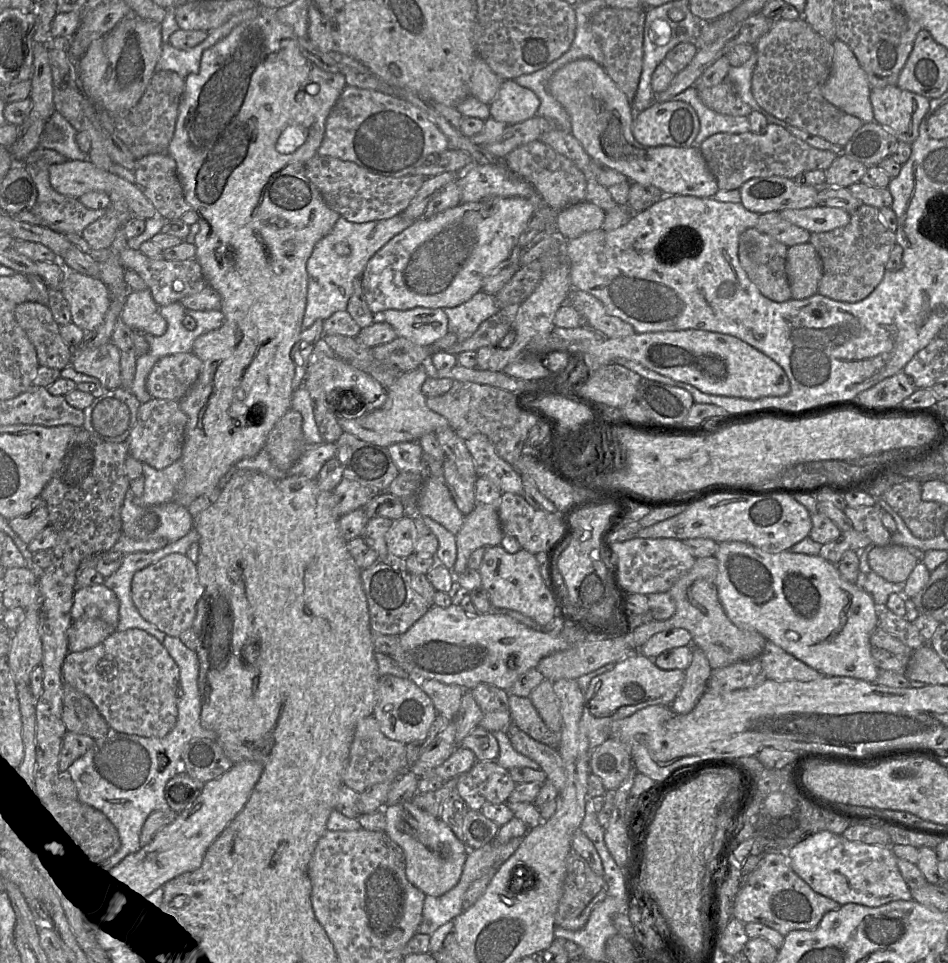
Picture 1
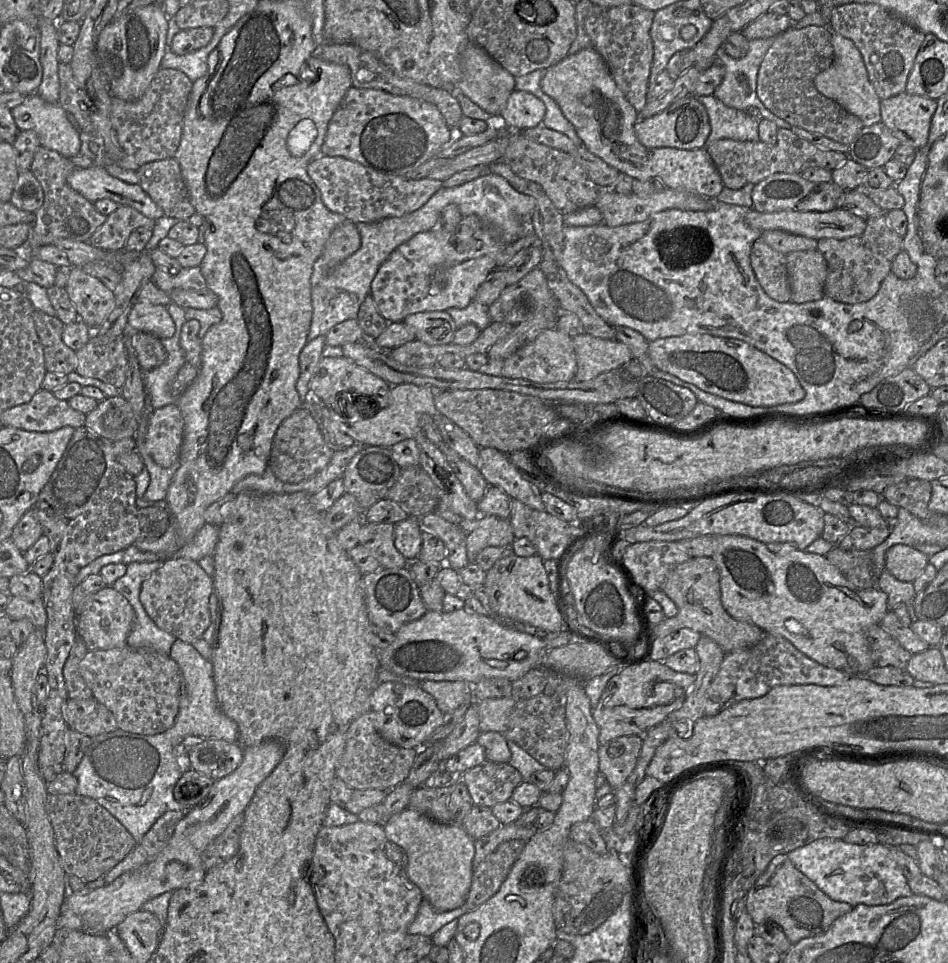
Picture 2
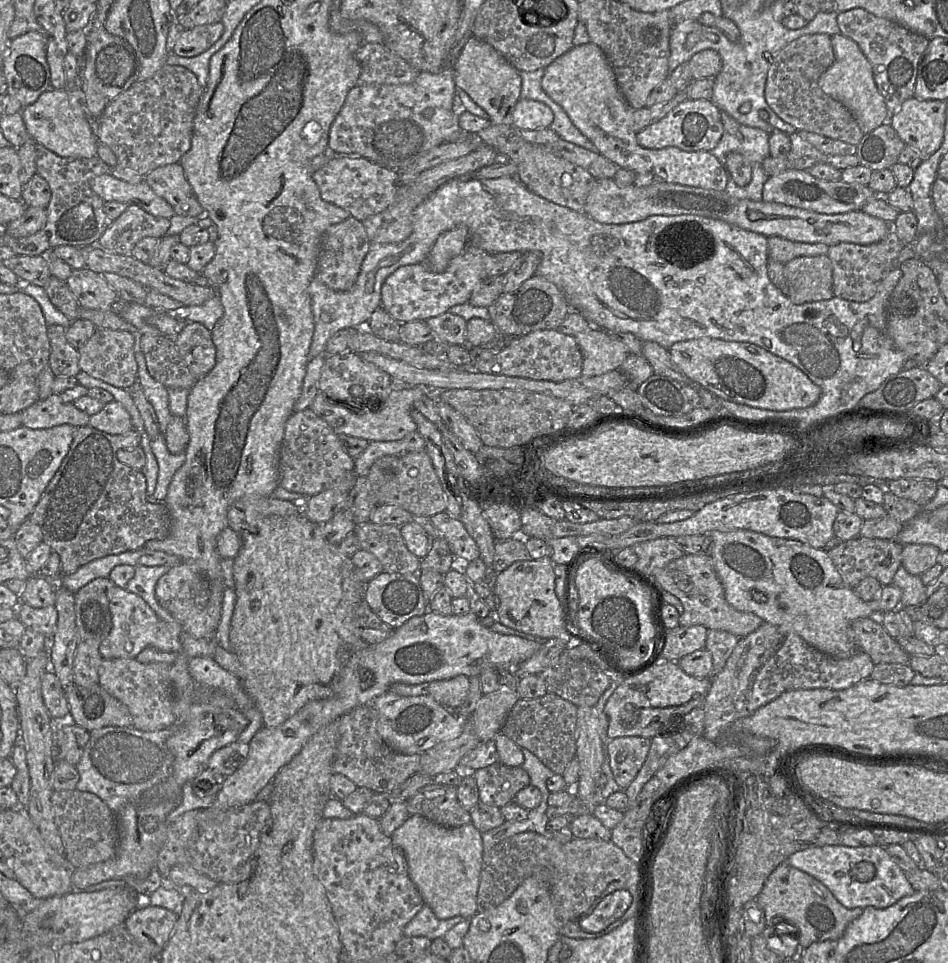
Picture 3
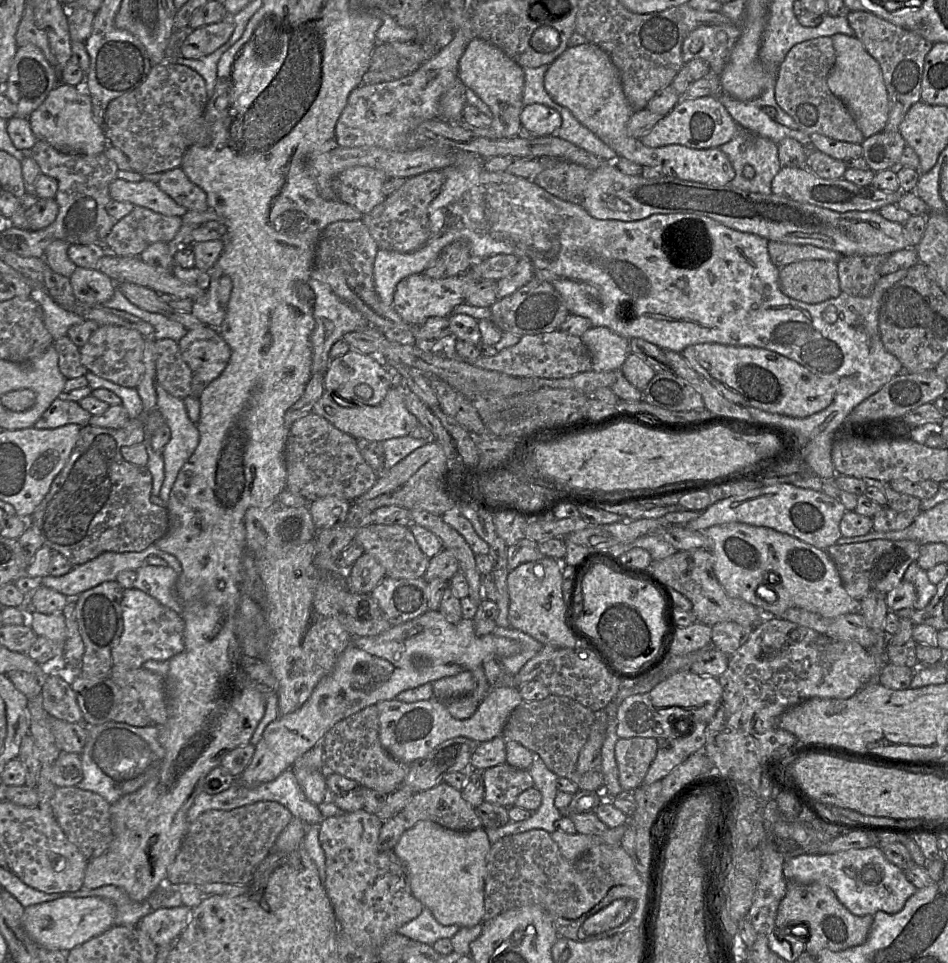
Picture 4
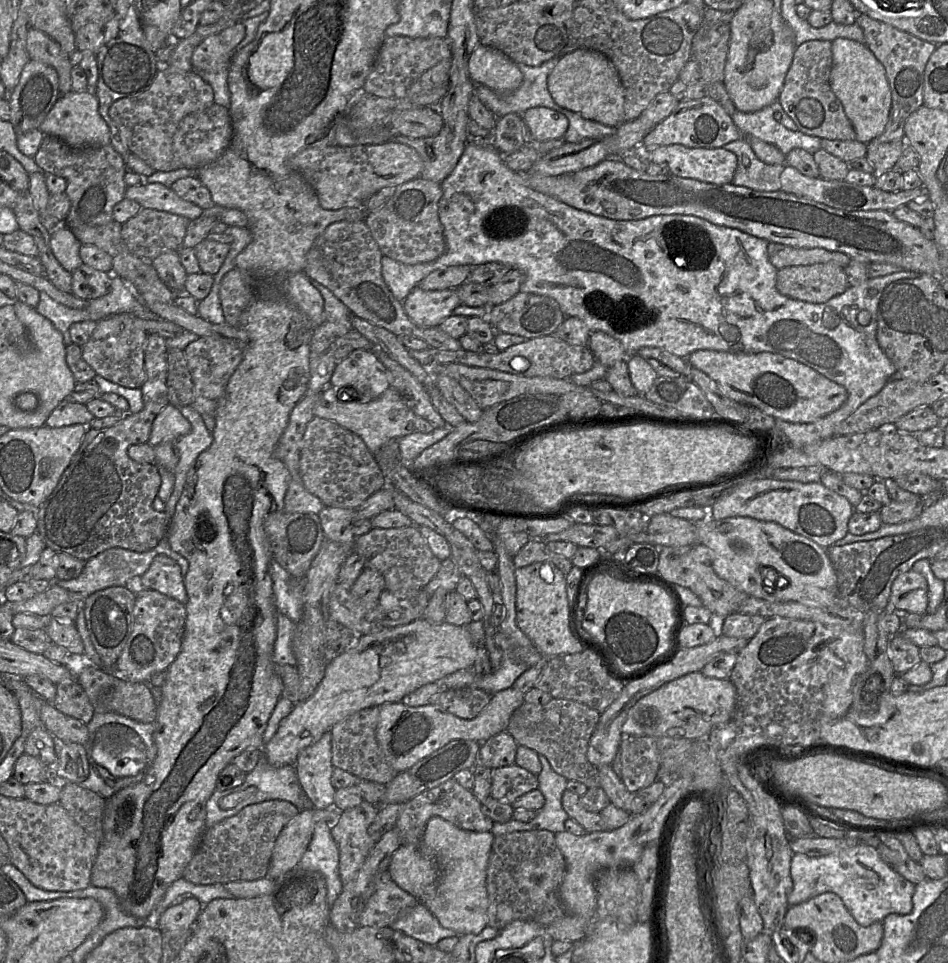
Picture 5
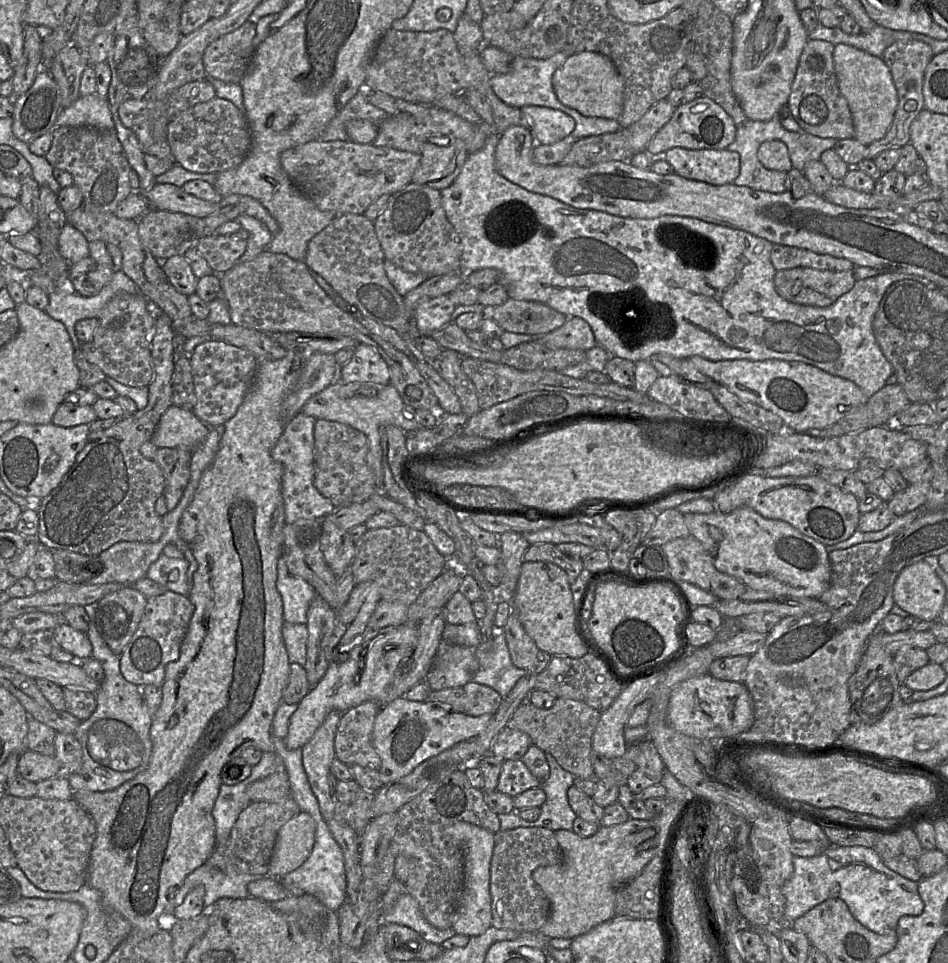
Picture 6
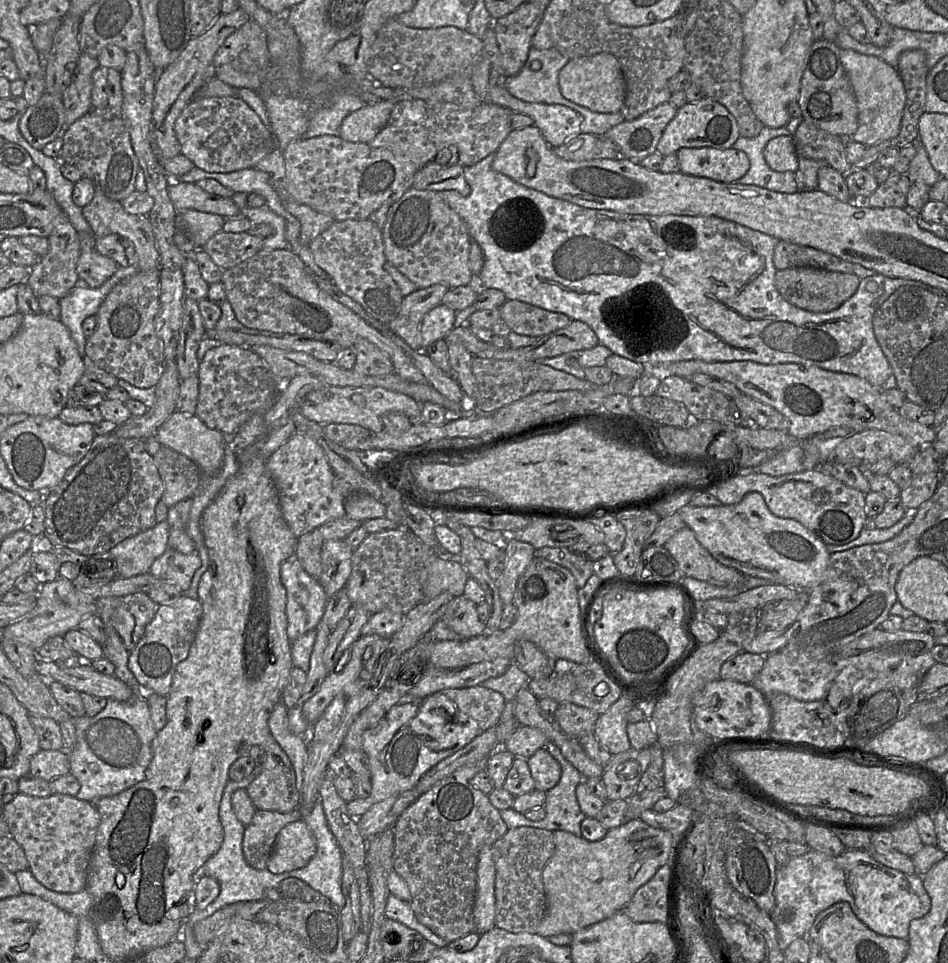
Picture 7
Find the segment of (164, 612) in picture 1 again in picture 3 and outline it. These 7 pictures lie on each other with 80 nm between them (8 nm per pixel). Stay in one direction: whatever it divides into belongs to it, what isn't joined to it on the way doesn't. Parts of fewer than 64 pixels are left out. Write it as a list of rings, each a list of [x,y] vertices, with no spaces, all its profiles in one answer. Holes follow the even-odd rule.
[[[185,562],[172,566],[155,587],[155,596],[165,610],[181,625],[182,632],[196,639],[214,636],[221,617],[223,587]]]

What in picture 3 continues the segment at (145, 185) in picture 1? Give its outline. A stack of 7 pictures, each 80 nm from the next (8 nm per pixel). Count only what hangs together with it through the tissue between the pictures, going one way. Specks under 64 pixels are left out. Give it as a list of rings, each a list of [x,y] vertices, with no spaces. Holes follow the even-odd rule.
[[[180,163],[157,167],[143,179],[172,206],[175,215],[196,217],[204,212]]]

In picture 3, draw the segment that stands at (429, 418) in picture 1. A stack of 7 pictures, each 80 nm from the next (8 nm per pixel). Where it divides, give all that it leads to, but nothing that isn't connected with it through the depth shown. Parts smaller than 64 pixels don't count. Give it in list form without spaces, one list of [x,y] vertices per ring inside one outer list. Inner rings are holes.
[[[394,387],[385,399],[383,406],[372,412],[368,407],[357,408],[348,405],[345,407],[337,402],[330,401],[324,393],[318,392],[315,396],[311,409],[318,417],[328,423],[337,434],[345,434],[362,438],[368,442],[376,441],[397,441],[402,440],[411,432],[417,431],[417,425],[411,416],[414,403],[424,394],[436,396],[438,390],[424,387]]]

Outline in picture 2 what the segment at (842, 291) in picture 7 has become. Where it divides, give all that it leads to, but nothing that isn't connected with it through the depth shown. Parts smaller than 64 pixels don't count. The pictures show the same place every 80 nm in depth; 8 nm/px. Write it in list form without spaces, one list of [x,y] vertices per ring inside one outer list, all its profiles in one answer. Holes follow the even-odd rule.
[[[816,250],[796,251],[786,255],[791,302],[801,304],[822,299],[827,277],[827,262]]]

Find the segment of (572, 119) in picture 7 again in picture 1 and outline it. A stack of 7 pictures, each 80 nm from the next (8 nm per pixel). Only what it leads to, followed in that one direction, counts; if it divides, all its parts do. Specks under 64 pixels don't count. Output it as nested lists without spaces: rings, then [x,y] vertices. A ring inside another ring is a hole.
[[[505,79],[488,106],[492,118],[513,125],[534,117],[539,105],[539,99],[531,90],[519,86],[514,80]]]

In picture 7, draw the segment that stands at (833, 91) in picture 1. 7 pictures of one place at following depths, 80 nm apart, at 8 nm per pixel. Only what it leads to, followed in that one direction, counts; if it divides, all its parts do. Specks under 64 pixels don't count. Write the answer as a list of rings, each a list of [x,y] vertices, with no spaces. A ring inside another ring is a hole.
[[[841,49],[840,60],[849,77],[857,101],[858,128],[852,136],[852,140],[870,147],[896,137],[900,131],[906,104],[905,88],[896,68],[877,57],[850,49]]]

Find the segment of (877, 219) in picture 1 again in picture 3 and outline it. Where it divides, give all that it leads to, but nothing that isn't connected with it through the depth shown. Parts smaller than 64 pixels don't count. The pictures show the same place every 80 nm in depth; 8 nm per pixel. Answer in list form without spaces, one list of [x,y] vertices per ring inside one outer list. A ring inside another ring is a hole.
[[[894,229],[879,242],[869,245],[838,243],[829,246],[827,256],[832,263],[834,296],[855,302],[866,302],[876,294],[886,275],[895,267],[895,261],[905,247]]]

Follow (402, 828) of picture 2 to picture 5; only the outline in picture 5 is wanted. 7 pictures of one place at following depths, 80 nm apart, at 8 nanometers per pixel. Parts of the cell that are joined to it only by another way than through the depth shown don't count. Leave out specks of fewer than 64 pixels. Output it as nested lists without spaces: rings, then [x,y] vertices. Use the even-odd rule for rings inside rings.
[[[433,817],[427,822],[420,844],[401,844],[392,856],[388,870],[393,880],[427,907],[443,927],[455,930],[459,935],[478,934],[488,925],[487,865],[494,839],[491,831],[464,830],[440,817]],[[433,857],[441,861],[439,882],[431,861]]]

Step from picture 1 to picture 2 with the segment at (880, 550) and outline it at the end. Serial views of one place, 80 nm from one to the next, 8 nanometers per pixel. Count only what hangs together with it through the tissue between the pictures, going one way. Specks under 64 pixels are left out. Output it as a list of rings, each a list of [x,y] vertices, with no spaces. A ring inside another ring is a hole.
[[[895,544],[885,553],[885,570],[900,581],[914,581],[928,563],[929,556],[904,544]]]

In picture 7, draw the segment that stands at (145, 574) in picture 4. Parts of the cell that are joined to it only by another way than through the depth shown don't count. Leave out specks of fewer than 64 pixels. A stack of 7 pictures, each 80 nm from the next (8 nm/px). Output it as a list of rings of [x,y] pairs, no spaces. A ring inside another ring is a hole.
[[[167,547],[165,552],[153,561],[149,572],[159,580],[176,585],[185,593],[191,585],[194,573],[201,565],[198,552],[183,554]]]

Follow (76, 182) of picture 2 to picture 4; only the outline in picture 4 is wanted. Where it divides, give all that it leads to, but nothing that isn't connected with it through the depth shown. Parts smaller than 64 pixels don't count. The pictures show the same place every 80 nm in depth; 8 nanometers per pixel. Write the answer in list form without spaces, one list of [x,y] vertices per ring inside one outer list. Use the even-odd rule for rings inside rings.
[[[115,179],[109,185],[111,199],[120,202],[130,202],[135,206],[145,207],[167,216],[182,217],[188,210],[180,206],[159,186],[149,180],[129,182]]]

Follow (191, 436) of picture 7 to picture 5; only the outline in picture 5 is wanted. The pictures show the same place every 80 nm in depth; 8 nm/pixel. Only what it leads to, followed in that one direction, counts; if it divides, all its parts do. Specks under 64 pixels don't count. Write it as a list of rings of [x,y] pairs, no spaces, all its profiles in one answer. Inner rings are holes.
[[[169,403],[154,419],[148,443],[154,447],[162,442],[176,441],[190,430],[190,422],[178,407]]]

